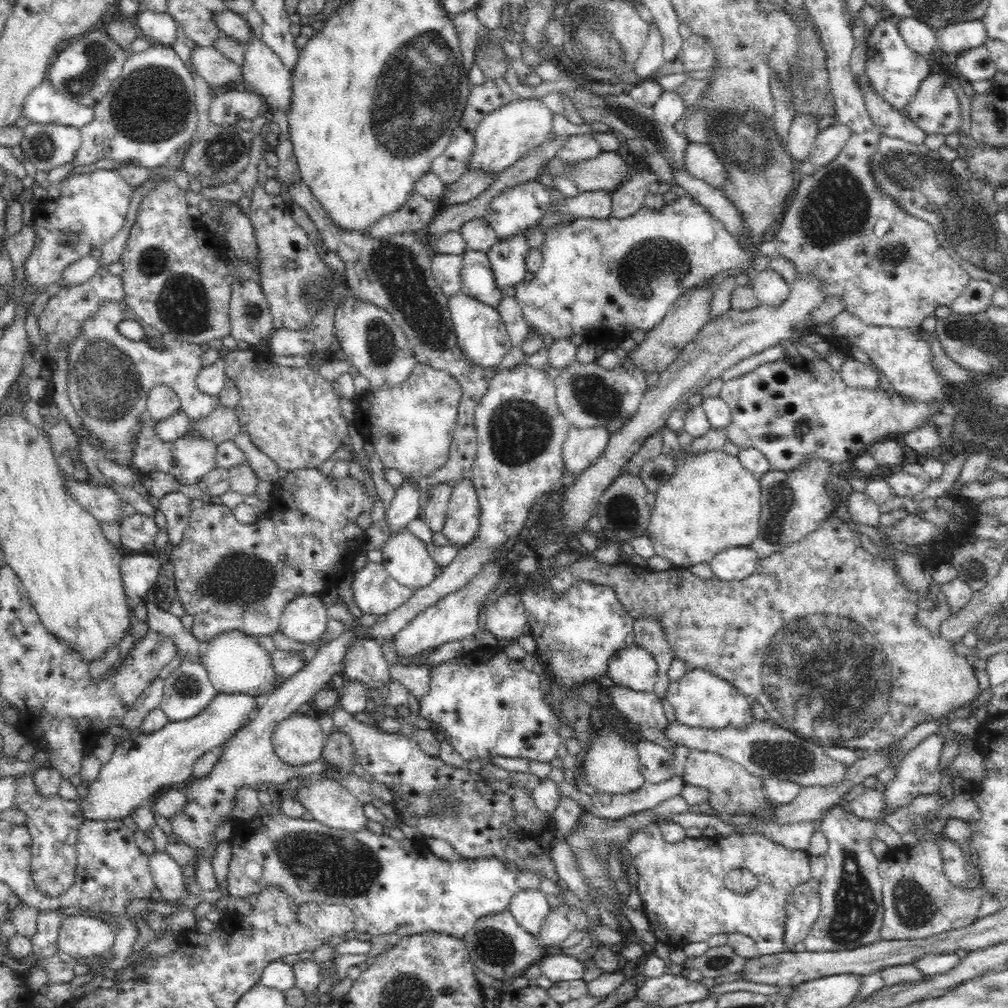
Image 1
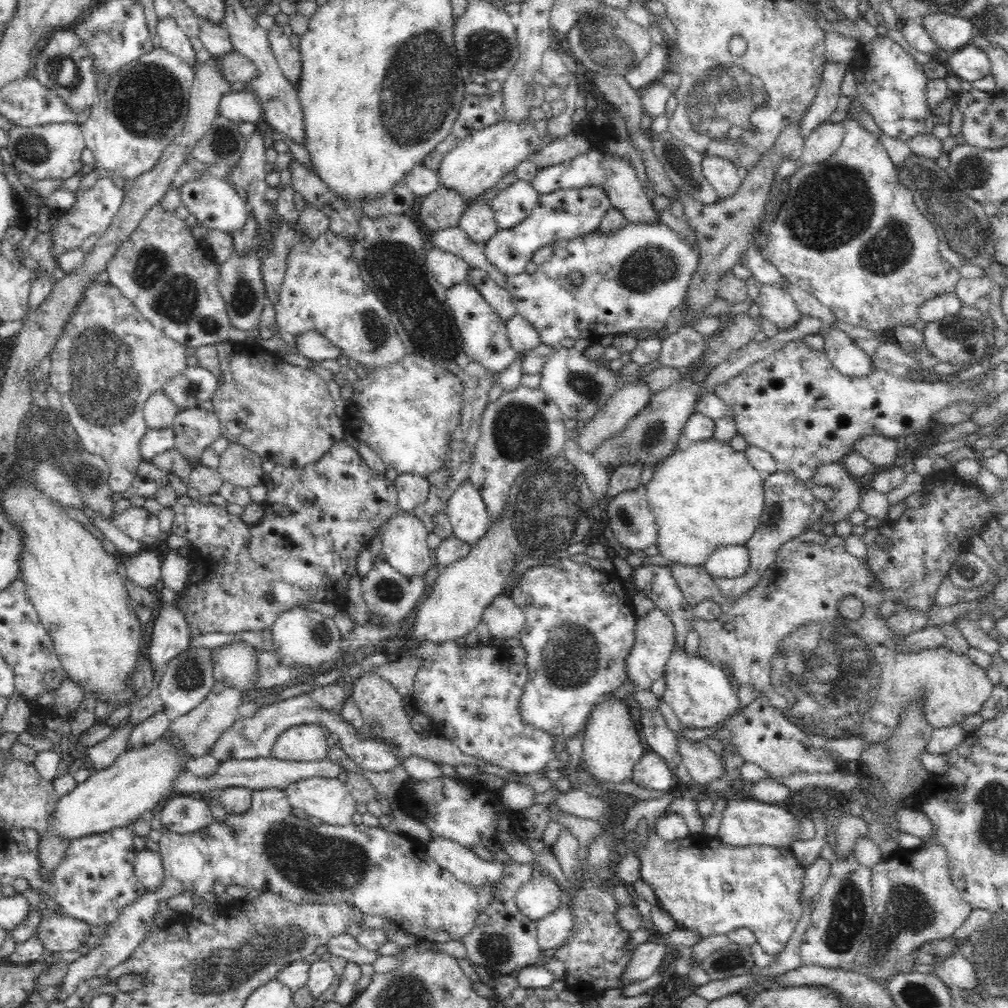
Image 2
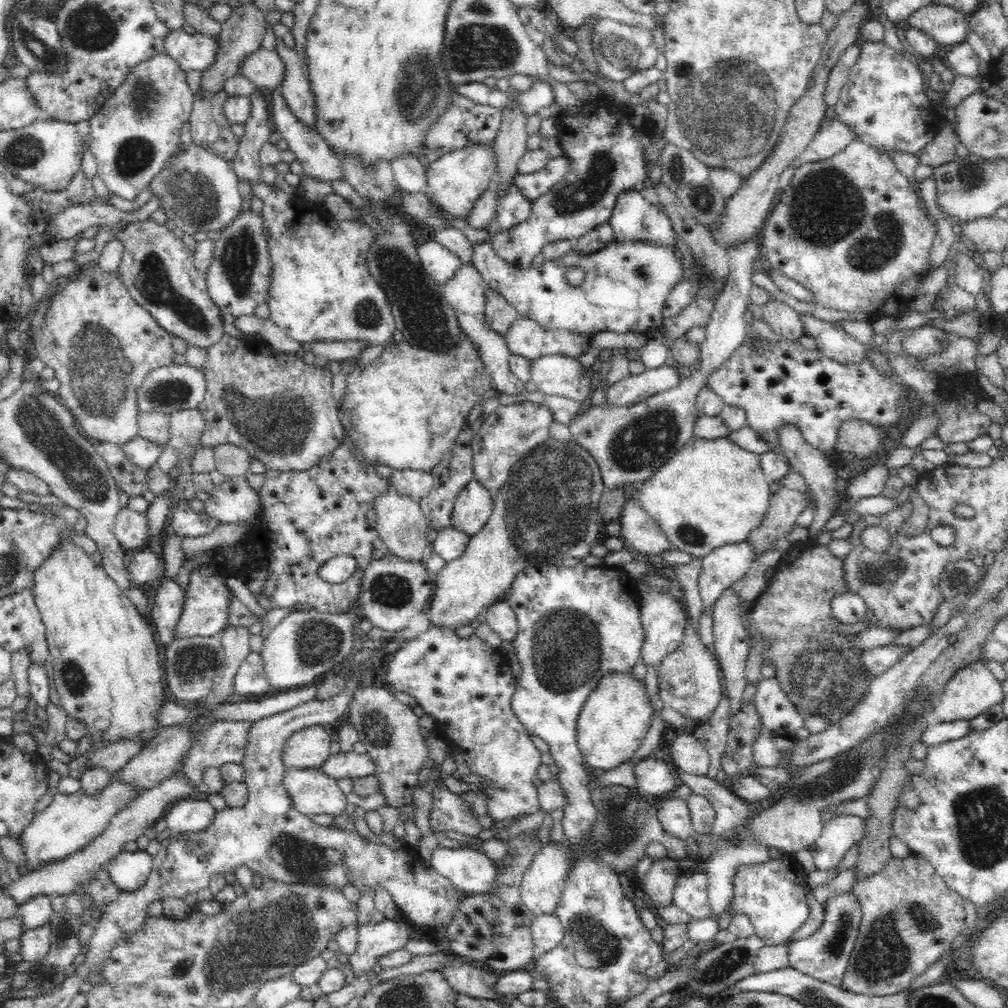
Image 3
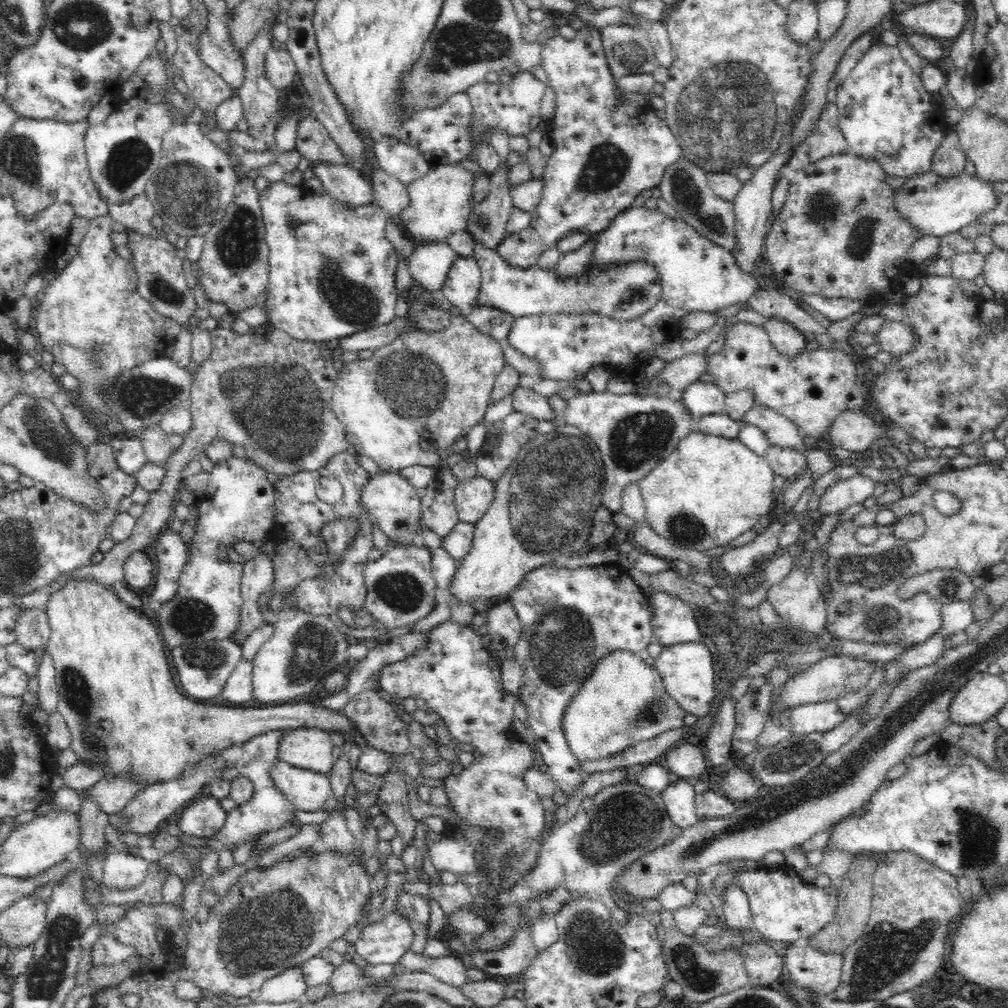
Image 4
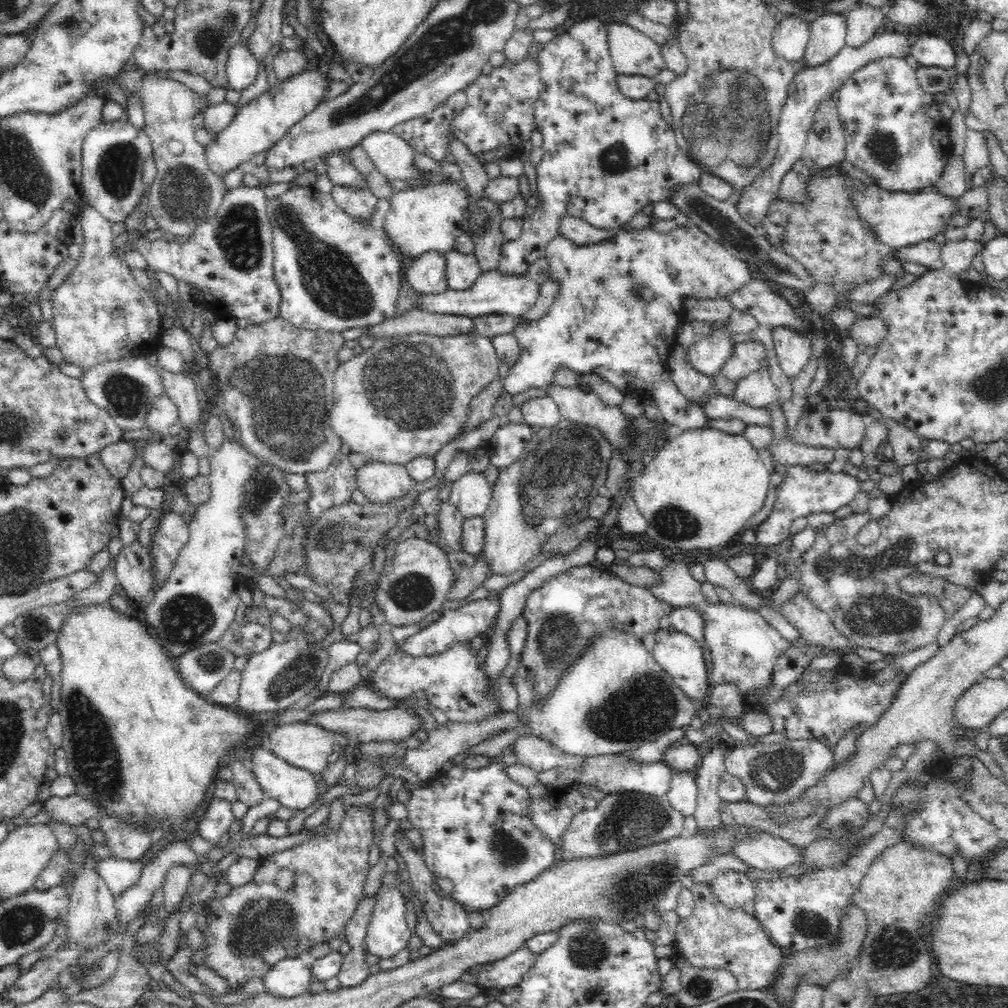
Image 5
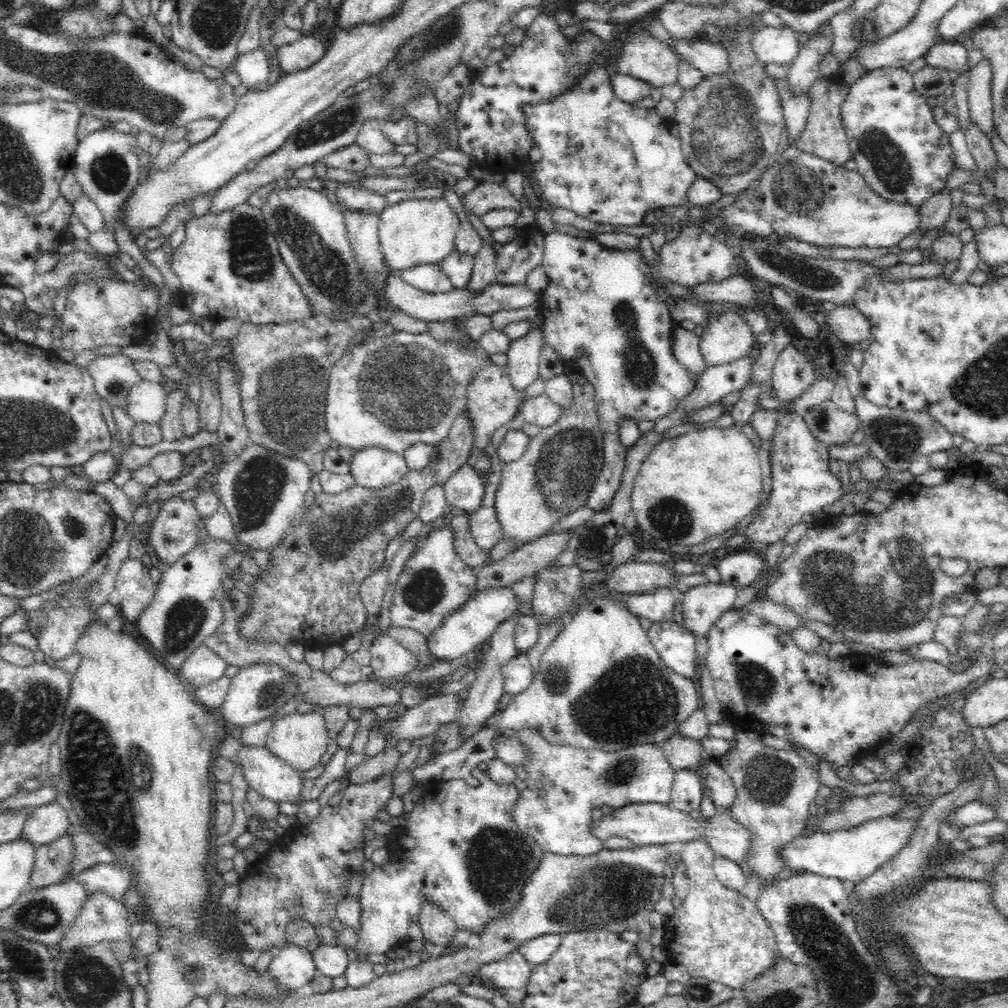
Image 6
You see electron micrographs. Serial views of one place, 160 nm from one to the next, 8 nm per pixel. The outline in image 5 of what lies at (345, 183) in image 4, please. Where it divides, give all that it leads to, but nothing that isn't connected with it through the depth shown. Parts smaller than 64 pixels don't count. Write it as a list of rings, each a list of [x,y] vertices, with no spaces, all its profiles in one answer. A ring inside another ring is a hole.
[[[332,184],[331,195],[342,210],[358,221],[366,223],[374,214],[377,200],[371,188]]]

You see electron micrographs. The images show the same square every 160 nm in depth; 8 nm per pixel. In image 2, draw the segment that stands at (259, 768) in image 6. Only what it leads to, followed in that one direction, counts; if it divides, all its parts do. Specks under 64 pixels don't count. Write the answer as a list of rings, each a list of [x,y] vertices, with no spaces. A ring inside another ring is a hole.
[[[306,778],[301,781],[290,783],[284,788],[284,795],[291,807],[303,810],[306,815],[316,816],[324,824],[332,826],[346,826],[352,824],[352,816],[357,812],[357,802],[349,793],[344,782],[336,778]]]

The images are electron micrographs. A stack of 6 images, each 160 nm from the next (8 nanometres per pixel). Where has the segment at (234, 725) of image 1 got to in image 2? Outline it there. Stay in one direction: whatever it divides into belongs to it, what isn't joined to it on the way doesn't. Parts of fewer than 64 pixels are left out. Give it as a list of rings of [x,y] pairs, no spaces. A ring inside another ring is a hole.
[[[171,732],[152,744],[128,746],[110,766],[90,773],[74,790],[59,797],[51,818],[53,832],[72,839],[130,826],[143,812],[151,811],[162,798],[172,794],[174,779],[186,770],[188,758],[183,742],[175,740]]]

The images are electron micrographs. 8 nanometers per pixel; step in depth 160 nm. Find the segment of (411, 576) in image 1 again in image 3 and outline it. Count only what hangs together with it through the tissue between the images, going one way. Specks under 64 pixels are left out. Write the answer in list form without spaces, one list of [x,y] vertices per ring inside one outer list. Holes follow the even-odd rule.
[[[390,488],[376,500],[376,528],[379,538],[384,542],[384,551],[388,555],[402,558],[404,562],[423,563],[423,554],[428,547],[426,529],[428,528],[424,513],[414,500],[405,498]]]

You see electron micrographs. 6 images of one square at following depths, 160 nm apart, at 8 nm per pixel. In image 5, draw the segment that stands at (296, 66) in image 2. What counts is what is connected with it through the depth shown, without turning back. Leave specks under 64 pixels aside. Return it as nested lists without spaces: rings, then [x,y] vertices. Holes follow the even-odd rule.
[[[334,150],[320,156],[320,162],[325,166],[325,172],[333,184],[342,186],[357,186],[371,188],[366,179],[349,159],[349,150]]]

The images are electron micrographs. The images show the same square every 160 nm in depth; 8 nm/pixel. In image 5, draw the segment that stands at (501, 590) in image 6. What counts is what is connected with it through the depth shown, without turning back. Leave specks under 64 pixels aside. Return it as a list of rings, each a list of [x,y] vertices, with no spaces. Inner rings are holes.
[[[486,597],[468,601],[468,604],[460,606],[455,610],[447,610],[442,613],[437,620],[430,622],[419,632],[405,638],[404,642],[397,643],[395,648],[415,657],[422,657],[432,654],[440,654],[450,646],[450,642],[462,642],[462,640],[472,640],[475,636],[487,636],[494,626],[497,614],[500,610],[500,598]]]

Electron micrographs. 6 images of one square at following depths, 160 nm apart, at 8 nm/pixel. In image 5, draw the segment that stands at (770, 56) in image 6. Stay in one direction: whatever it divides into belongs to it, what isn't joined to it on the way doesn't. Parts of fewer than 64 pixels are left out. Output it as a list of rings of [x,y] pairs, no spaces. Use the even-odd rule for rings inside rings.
[[[794,15],[781,16],[773,34],[774,50],[786,60],[796,62],[804,56],[810,38],[808,21]]]

